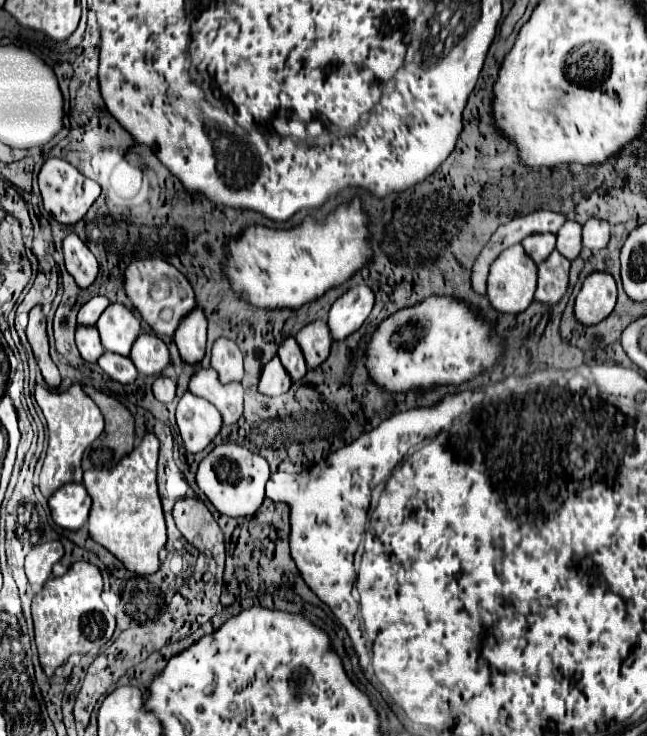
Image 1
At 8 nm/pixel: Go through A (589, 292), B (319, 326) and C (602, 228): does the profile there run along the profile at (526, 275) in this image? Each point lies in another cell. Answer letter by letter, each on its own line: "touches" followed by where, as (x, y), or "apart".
A: apart
B: apart
C: apart

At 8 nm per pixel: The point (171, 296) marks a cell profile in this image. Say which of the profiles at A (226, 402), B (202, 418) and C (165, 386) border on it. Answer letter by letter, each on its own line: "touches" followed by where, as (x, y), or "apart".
A: apart
B: apart
C: apart

